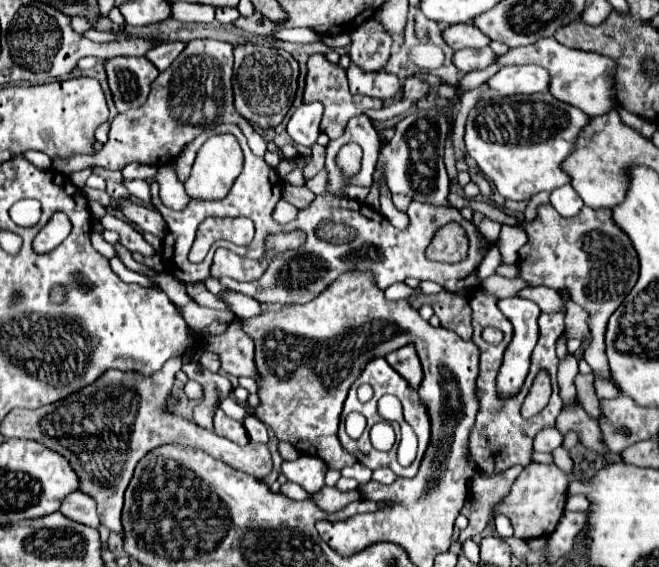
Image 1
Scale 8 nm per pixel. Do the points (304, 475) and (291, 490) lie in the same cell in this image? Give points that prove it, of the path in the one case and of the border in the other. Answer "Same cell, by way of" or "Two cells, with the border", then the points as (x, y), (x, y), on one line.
Two cells, with the border (288, 482), (296, 482), (296, 484), (299, 484), (301, 487), (303, 487), (303, 489), (306, 489), (311, 495)

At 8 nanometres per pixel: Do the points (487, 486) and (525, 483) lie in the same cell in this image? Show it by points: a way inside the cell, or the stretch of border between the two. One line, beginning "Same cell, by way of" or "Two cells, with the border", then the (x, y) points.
Two cells, with the border (495, 515), (494, 510), (496, 506), (504, 502), (506, 496), (509, 496), (515, 479), (517, 479), (524, 468)

